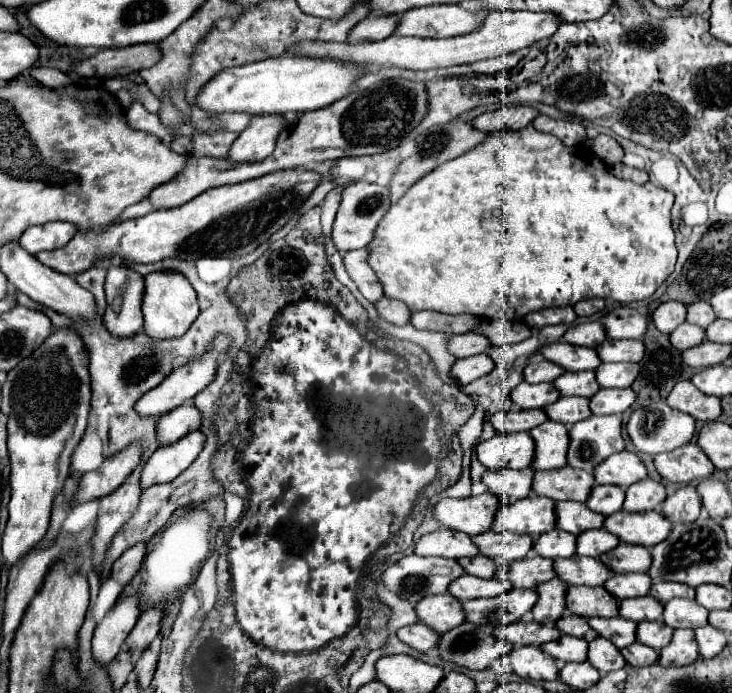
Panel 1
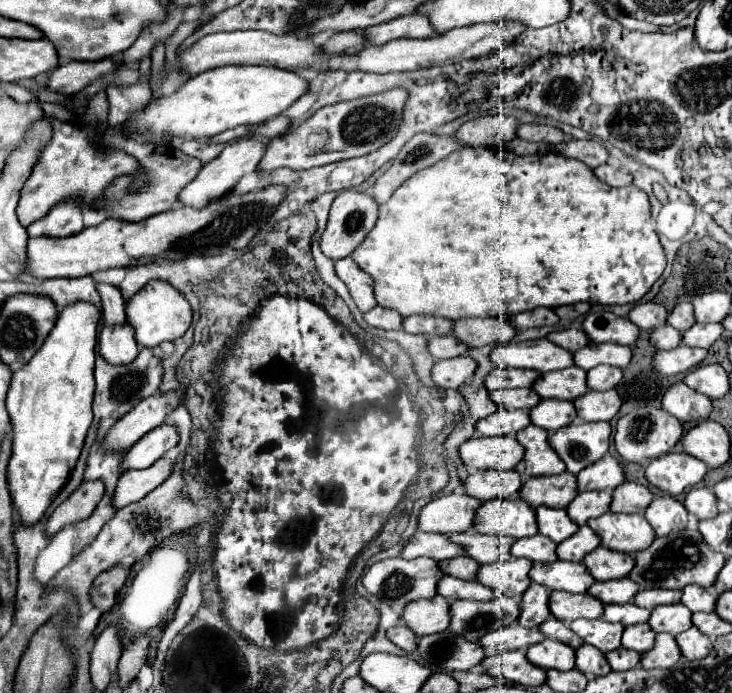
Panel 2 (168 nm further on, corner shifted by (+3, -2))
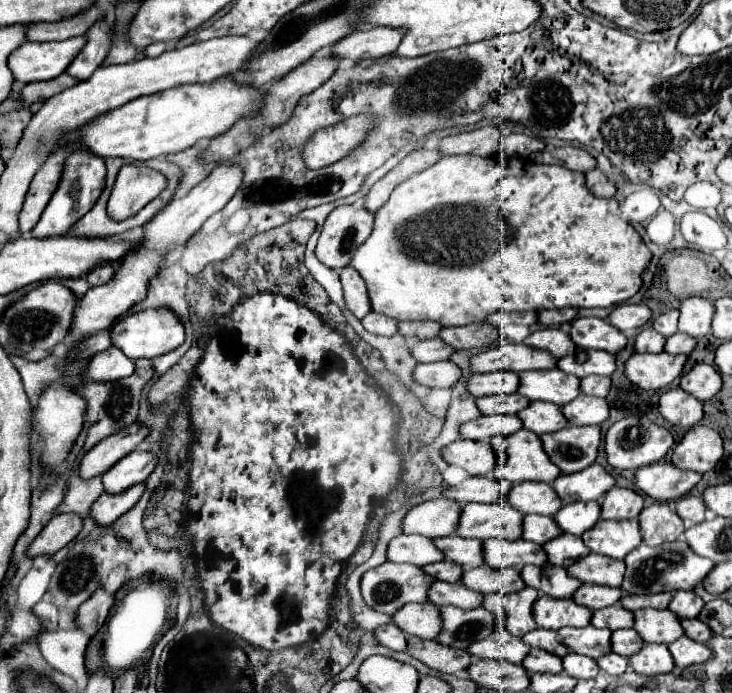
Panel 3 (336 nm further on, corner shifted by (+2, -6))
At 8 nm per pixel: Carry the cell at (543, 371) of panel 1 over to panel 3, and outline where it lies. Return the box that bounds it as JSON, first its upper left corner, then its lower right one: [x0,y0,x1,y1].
[467,371,519,397]

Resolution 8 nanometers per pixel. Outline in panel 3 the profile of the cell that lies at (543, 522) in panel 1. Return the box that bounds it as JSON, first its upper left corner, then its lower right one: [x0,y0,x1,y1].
[457,501,523,539]

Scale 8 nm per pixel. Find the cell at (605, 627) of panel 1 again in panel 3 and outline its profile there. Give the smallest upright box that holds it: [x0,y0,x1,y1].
[557,625,611,659]

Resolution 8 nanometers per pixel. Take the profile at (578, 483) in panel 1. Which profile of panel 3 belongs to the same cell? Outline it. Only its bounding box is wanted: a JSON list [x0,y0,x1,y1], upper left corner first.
[507,483,563,517]

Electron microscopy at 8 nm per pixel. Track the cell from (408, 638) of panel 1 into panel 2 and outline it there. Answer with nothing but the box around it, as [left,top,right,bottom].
[388,625,418,653]

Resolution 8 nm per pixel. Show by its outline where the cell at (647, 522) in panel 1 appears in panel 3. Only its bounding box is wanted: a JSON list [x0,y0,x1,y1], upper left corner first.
[581,519,643,559]

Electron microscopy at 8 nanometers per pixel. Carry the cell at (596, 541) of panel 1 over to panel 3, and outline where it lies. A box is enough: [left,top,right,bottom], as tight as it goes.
[543,533,589,567]

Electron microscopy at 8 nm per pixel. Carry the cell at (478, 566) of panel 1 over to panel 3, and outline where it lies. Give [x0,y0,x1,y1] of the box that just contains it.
[423,561,463,583]

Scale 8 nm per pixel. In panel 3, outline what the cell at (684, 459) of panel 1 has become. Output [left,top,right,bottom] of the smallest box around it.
[635,461,699,501]

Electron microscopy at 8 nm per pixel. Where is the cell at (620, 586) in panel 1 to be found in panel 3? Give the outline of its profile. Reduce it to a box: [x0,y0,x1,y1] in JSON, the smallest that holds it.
[571,585,623,611]

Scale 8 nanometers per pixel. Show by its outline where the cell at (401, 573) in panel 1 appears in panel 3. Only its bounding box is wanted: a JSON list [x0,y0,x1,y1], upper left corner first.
[361,561,433,615]

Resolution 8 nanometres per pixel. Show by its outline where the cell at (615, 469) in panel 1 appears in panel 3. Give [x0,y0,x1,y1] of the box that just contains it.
[553,463,615,503]

